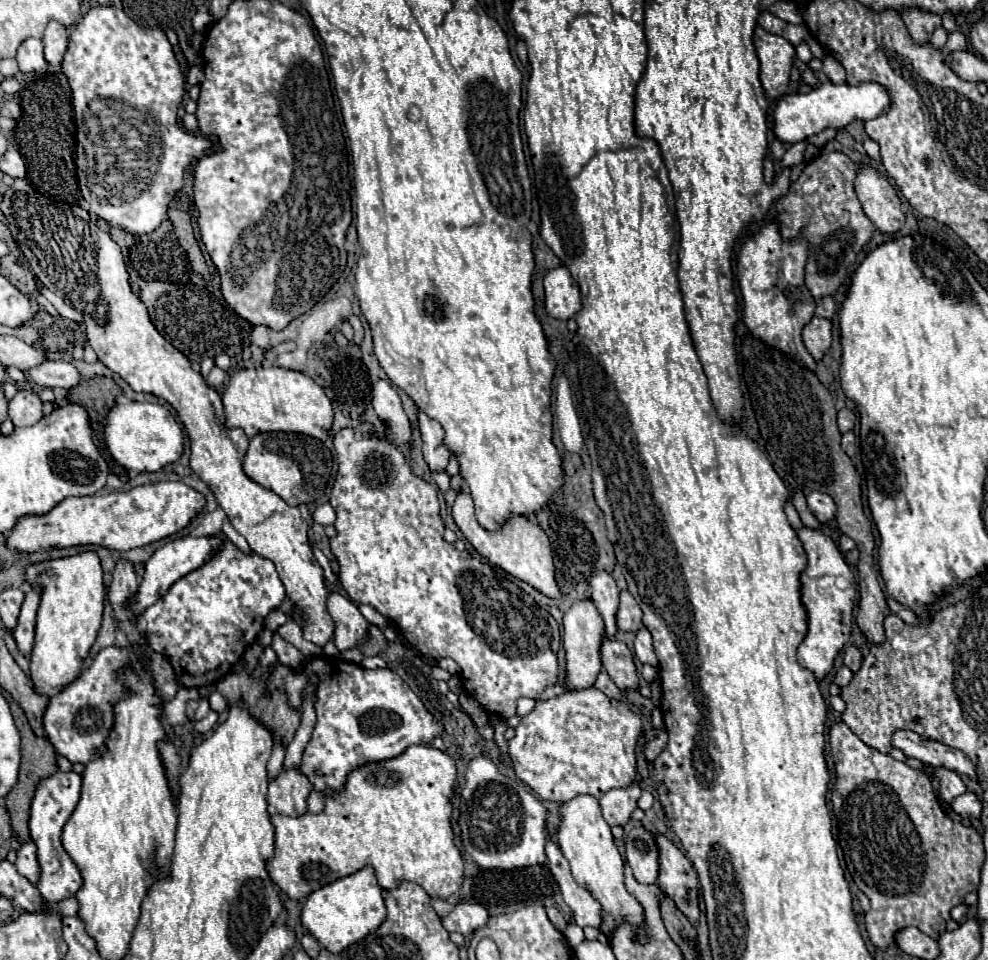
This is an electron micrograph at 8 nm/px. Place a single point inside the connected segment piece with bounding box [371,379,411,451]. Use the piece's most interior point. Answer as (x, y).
(386, 402)

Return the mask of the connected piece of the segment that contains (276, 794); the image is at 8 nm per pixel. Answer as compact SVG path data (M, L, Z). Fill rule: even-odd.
M299 769L281 771L275 781L269 783L267 791L267 811L269 815L289 815L301 817L307 813L307 795L311 793L311 783Z

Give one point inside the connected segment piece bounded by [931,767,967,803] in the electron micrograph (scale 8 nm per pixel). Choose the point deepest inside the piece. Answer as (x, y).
(952, 785)

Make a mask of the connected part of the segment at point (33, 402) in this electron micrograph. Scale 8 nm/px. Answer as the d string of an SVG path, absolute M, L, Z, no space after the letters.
M29 387L17 391L17 395L9 403L9 419L15 427L35 425L43 417L41 413L41 399Z

